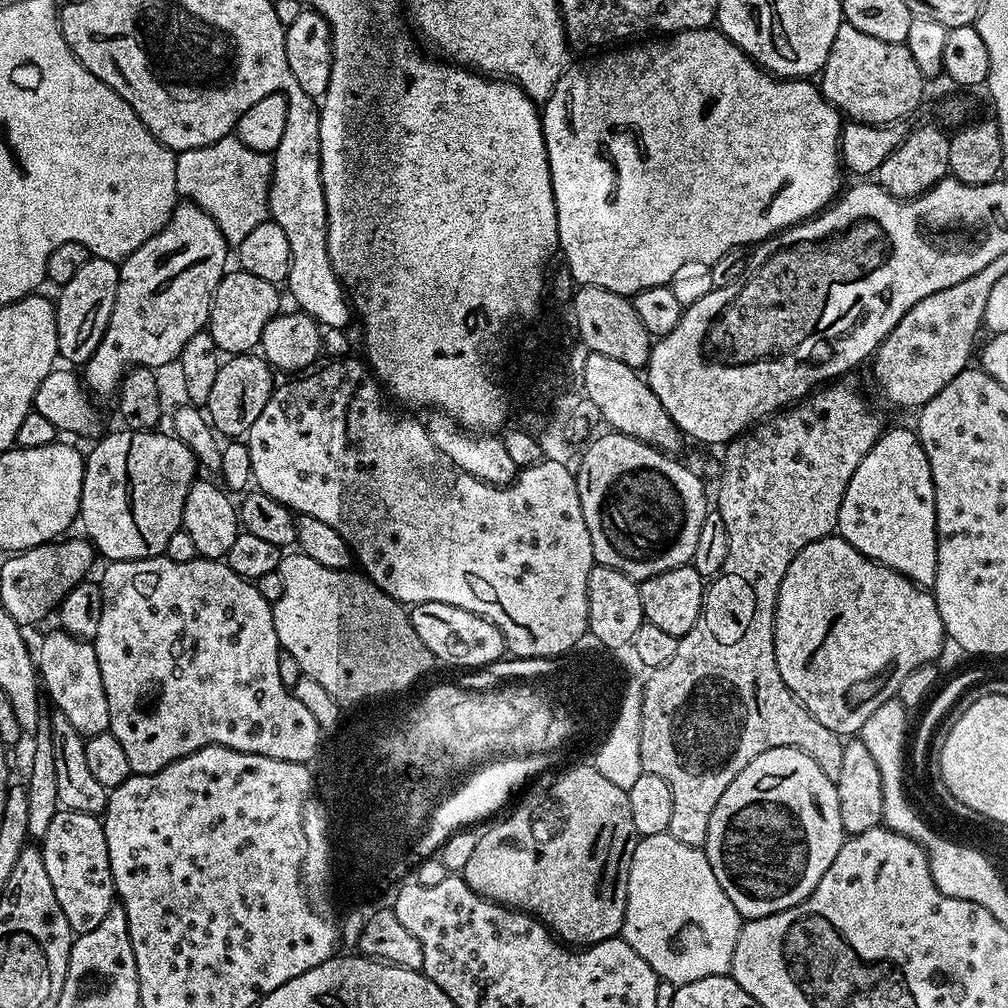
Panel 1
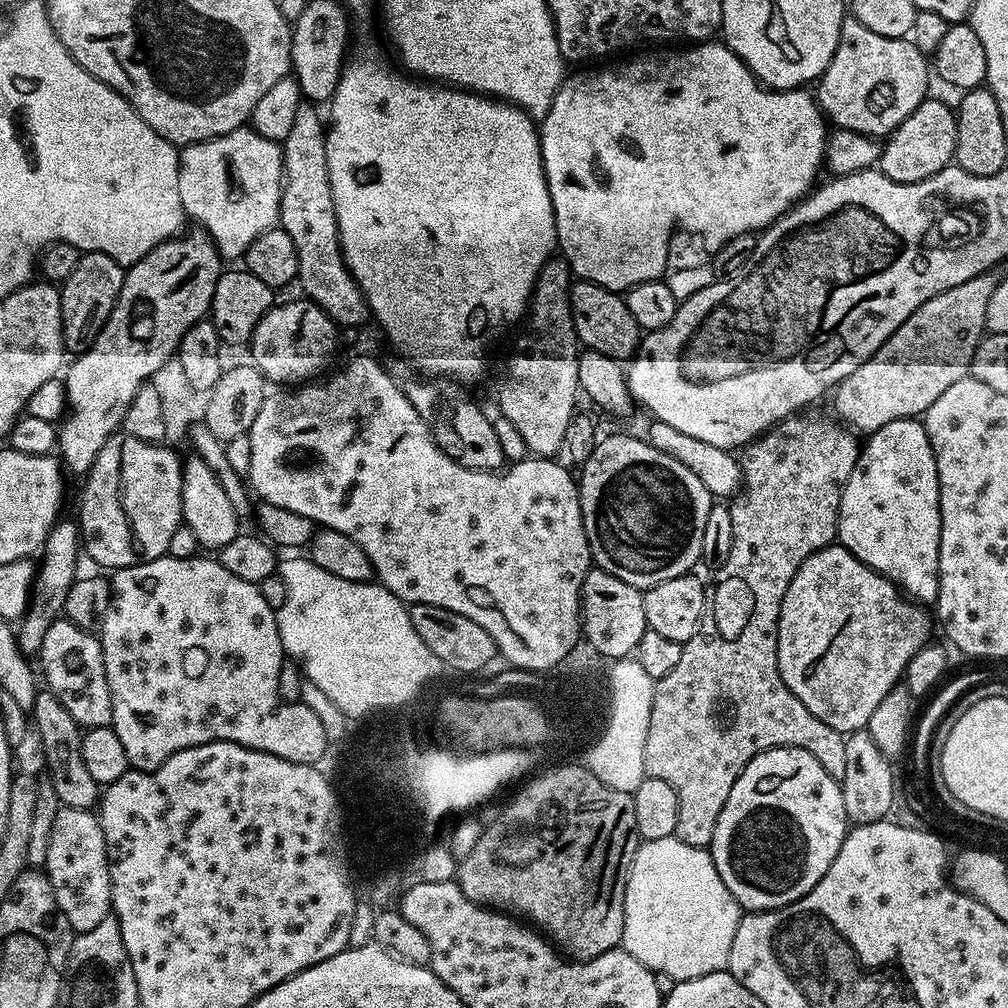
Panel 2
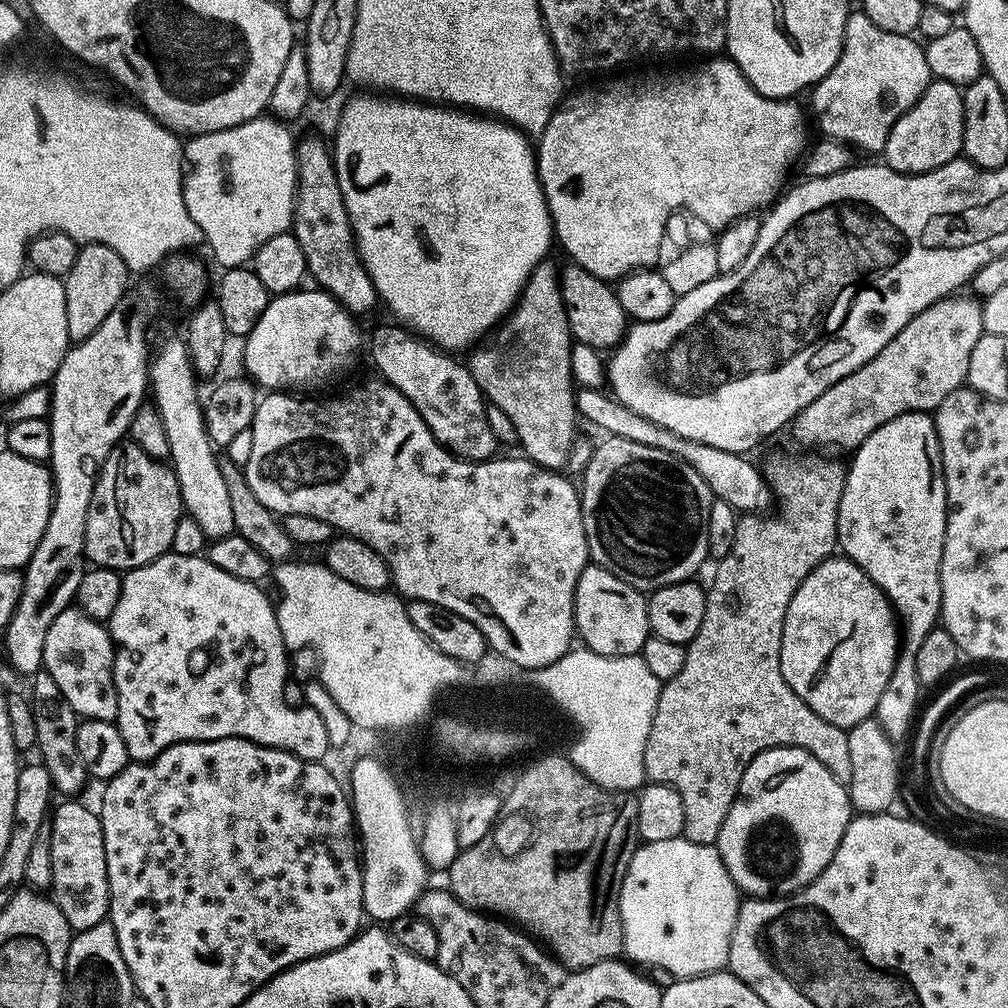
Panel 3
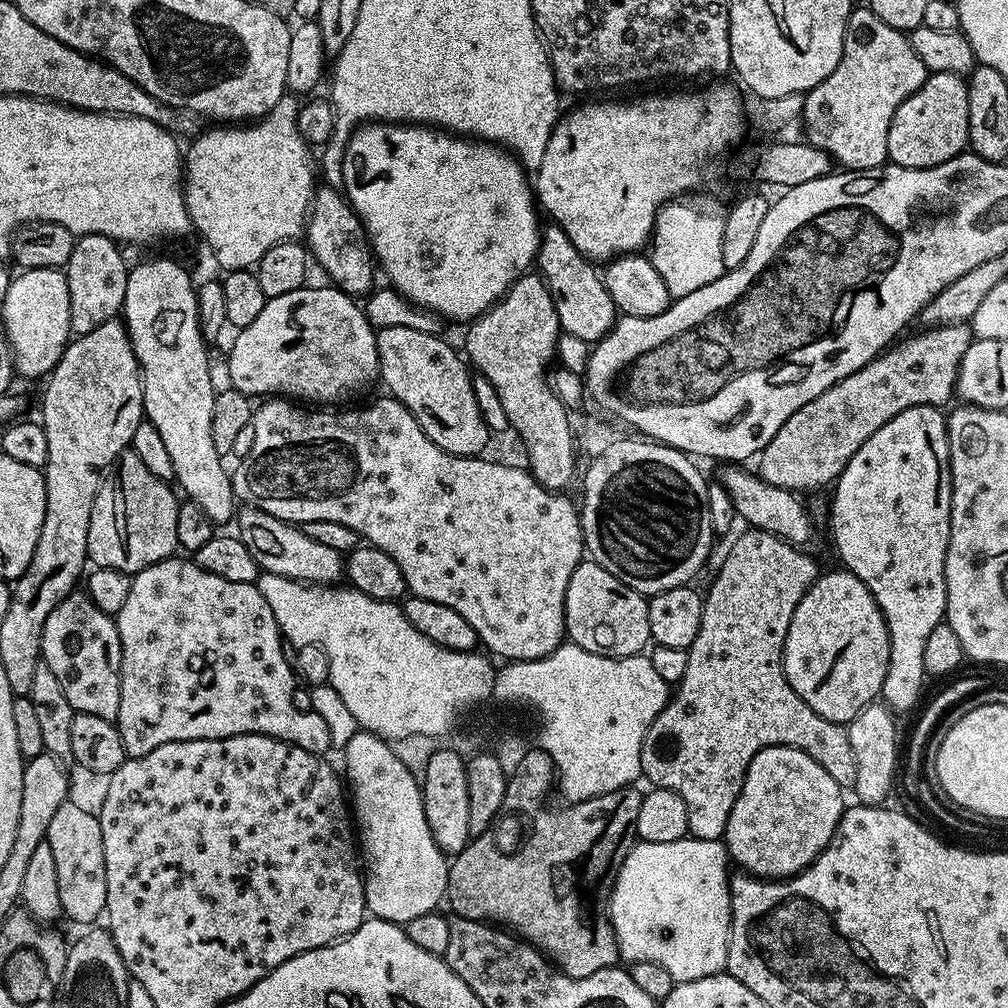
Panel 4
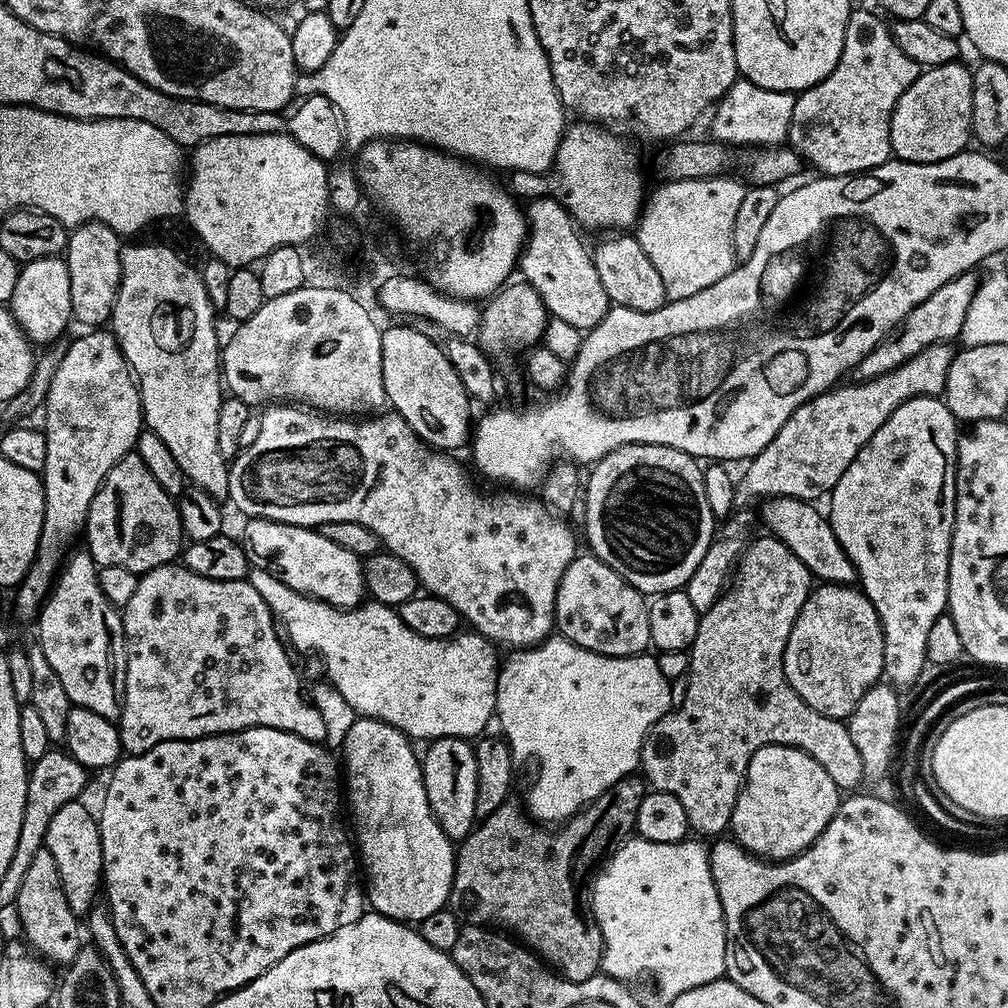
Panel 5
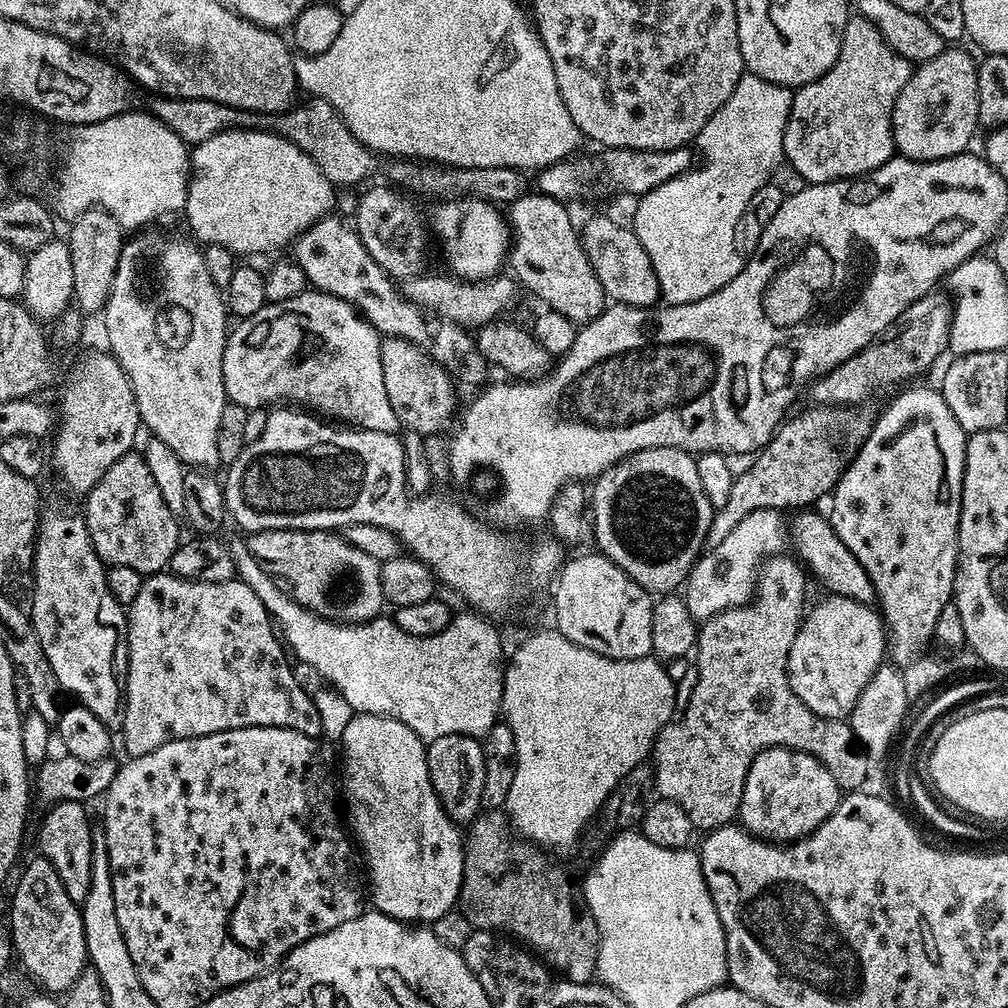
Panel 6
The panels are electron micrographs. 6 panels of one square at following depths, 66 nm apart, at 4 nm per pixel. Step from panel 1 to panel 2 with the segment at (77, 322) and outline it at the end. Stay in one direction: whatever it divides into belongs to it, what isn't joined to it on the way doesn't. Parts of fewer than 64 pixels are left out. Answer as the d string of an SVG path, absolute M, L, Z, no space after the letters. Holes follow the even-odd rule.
M86 252L81 255L78 266L74 266L74 274L70 274L70 278L59 285L64 347L69 353L85 352L100 333L114 310L116 299L122 290L124 274L125 269L114 262L114 258L101 252Z

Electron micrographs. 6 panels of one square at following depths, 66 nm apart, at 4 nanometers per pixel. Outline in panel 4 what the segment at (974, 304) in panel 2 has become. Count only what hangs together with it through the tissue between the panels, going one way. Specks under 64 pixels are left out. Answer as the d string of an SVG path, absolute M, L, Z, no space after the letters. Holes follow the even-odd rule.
M967 323L938 324L925 327L920 331L924 332L916 332L913 336L905 335L899 342L893 343L891 347L881 352L875 360L871 360L854 374L842 378L834 386L830 386L830 390L818 394L818 398L806 402L802 410L790 414L782 430L778 430L774 438L770 438L770 442L758 457L758 463L760 463L758 474L763 480L779 488L790 488L797 494L812 492L815 488L822 487L823 484L831 485L839 480L850 458L854 458L858 449L880 427L890 422L890 418L914 406L926 406L927 404L944 406L948 399L953 399L962 354L966 354L966 350L971 346L974 333Z

